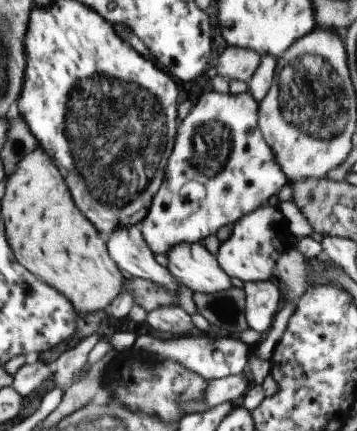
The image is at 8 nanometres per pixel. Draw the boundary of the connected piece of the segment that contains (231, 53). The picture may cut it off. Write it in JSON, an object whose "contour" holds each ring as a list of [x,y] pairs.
{"contour":[[[228,46],[217,57],[216,73],[227,76],[227,79],[247,82],[257,69],[261,57],[262,54],[253,50]]]}

